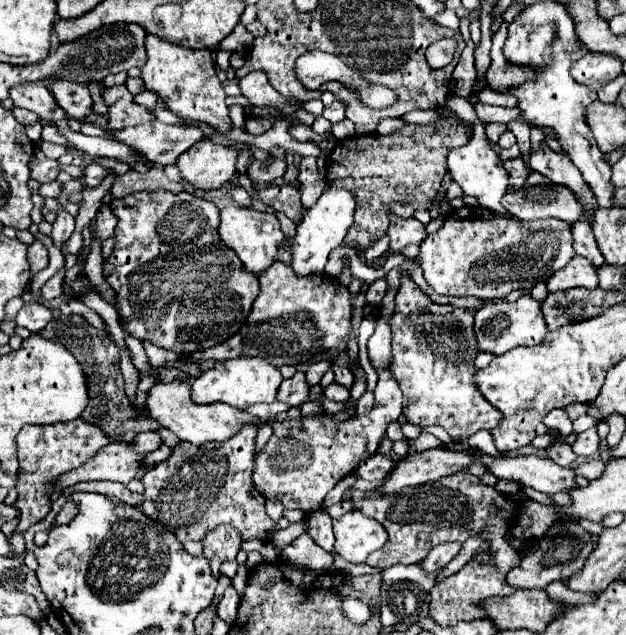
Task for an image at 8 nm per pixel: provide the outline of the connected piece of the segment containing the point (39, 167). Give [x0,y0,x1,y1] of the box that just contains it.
[31,151,61,183]

